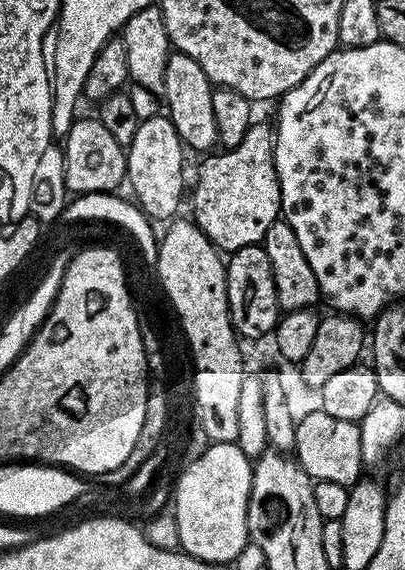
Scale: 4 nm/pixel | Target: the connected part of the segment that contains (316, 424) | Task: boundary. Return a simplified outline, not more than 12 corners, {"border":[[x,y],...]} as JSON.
{"border":[[319,407],[296,422],[296,460],[313,482],[353,486],[361,426]]}

